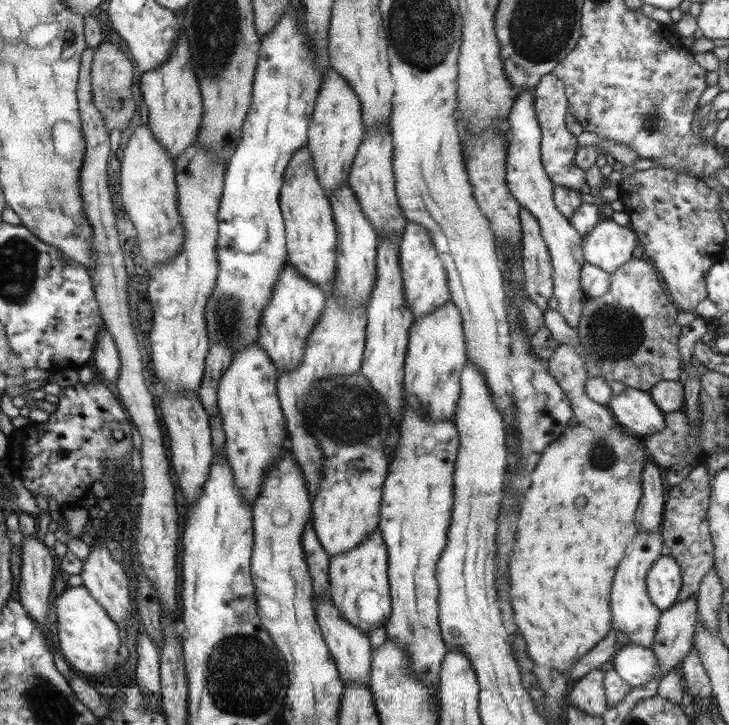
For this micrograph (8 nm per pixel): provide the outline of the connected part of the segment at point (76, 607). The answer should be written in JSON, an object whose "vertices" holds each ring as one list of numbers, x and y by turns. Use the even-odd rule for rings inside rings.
{"vertices":[[84,585,59,587,59,591,52,597,52,605,58,620,58,646,71,668,95,678,98,674,112,674,116,659,119,660,117,652,121,643,121,630,99,602,92,598,88,589]]}

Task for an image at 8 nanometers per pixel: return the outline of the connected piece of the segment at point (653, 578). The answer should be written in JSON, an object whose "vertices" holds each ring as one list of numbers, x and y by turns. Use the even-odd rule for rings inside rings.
{"vertices":[[662,556,648,573,646,584,651,601,661,610,675,604,682,586,681,568,670,556]]}

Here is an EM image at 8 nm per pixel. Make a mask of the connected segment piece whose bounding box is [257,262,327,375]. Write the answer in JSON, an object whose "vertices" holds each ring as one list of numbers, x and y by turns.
{"vertices":[[285,262,285,269,274,286,271,301,260,321,257,343,267,352,280,375,283,372,292,372,305,360,307,340,322,318,327,305,327,294,323,288,300,277,300,273,289,262]]}

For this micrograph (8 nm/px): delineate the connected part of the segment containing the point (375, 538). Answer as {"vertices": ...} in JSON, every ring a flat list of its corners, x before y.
{"vertices":[[379,528,372,536,368,536,362,545,336,555,329,564,329,595,333,605,340,611,342,619,362,631,370,634,372,631,385,627,391,616,391,596,388,580,388,550]]}

